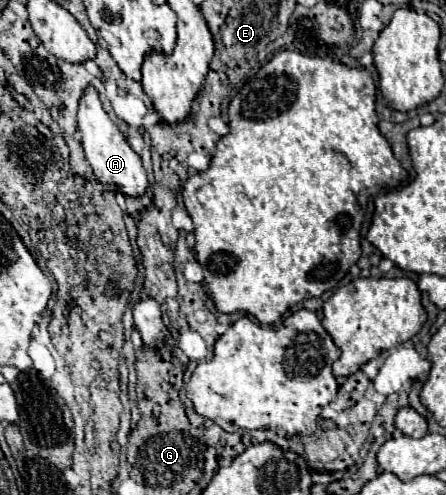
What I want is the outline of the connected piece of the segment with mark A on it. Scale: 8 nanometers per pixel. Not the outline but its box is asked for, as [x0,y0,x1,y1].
[79,88,149,196]

